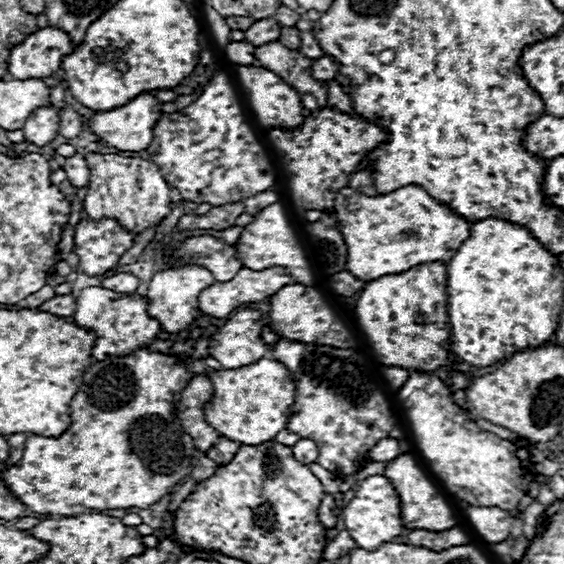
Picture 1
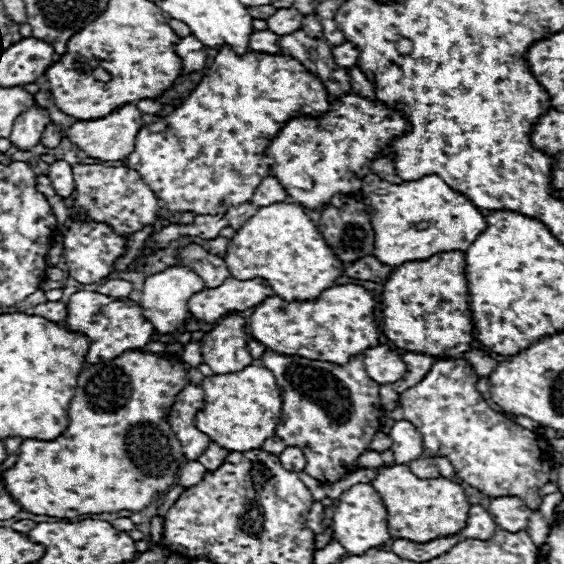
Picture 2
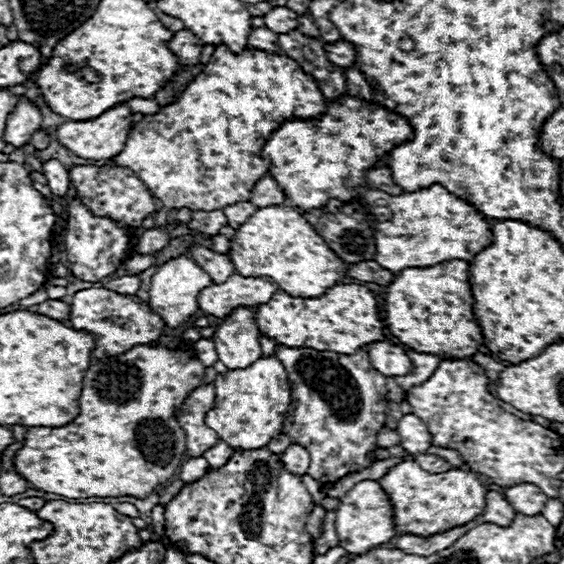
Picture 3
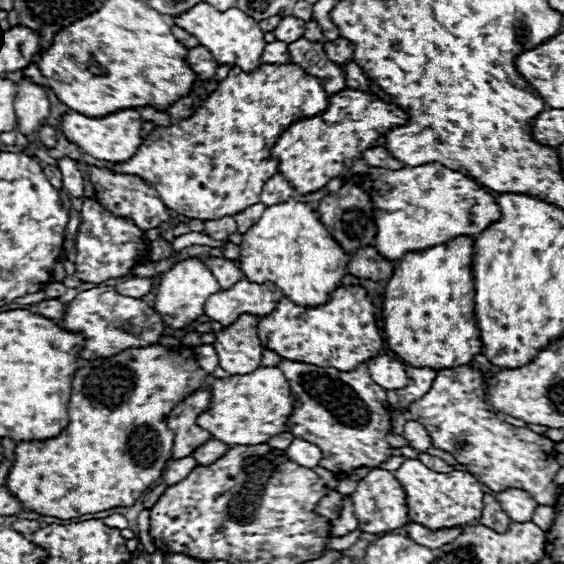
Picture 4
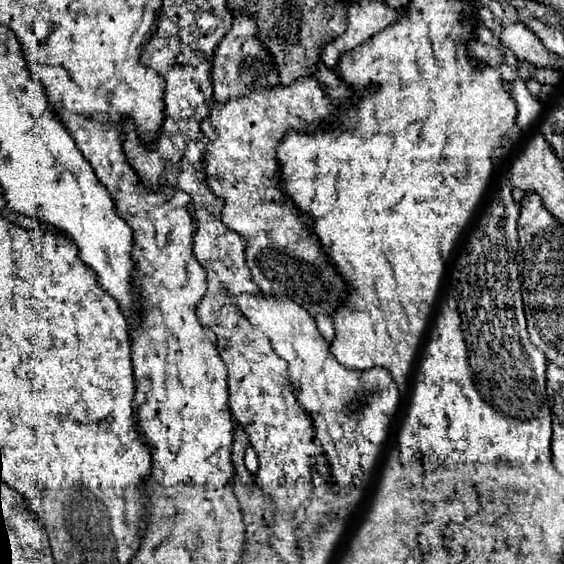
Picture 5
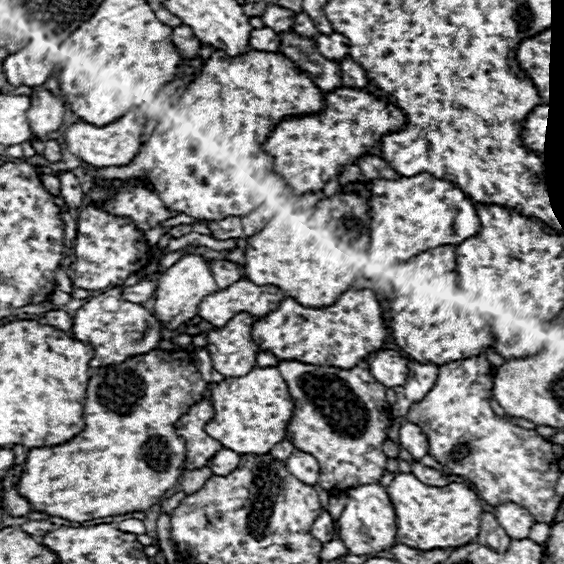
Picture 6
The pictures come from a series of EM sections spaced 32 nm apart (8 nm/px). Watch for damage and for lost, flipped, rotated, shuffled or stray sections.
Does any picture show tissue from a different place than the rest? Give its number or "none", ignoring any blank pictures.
5

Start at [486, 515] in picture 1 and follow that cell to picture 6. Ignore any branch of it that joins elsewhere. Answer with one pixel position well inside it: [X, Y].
[515, 519]

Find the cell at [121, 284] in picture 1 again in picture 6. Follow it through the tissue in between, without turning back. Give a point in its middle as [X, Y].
[136, 294]

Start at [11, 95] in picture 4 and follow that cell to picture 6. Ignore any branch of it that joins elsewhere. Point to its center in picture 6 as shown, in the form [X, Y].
[3, 118]

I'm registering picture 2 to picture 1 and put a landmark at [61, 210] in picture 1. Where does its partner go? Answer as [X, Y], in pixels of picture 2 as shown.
[47, 218]

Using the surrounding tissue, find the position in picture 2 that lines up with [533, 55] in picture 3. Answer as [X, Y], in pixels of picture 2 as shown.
[522, 62]

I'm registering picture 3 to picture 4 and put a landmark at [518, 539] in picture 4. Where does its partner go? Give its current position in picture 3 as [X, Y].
[526, 534]

